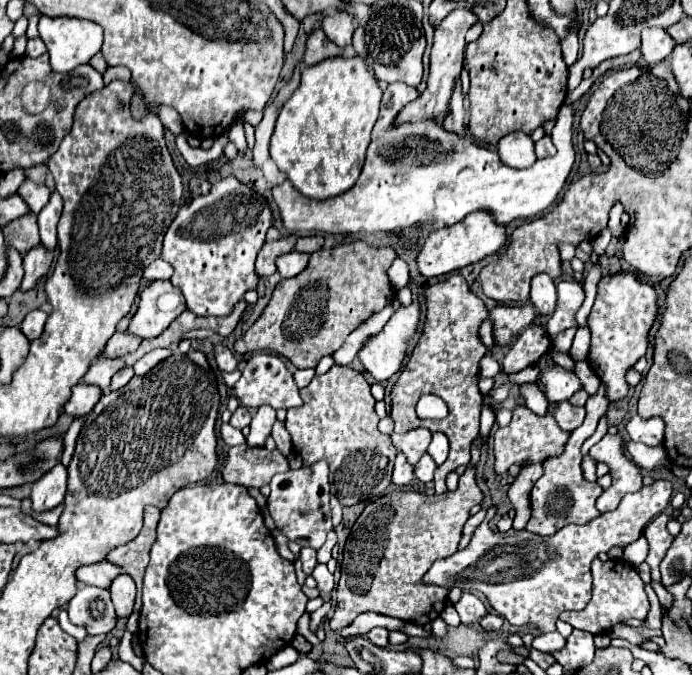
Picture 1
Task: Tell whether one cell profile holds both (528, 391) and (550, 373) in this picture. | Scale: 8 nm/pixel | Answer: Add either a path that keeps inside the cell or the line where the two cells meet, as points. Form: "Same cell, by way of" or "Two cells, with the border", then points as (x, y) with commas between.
Two cells, with the border (537, 382), (537, 386), (539, 386), (539, 389), (541, 389), (541, 391), (543, 391), (543, 395), (545, 395), (547, 401), (549, 401), (550, 404)

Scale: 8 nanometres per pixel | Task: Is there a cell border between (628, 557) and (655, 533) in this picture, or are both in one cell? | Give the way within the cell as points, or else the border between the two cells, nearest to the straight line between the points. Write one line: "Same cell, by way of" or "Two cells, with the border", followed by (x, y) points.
Two cells, with the border (644, 532), (645, 539), (647, 539), (647, 545), (649, 545), (649, 555), (647, 555), (647, 559), (645, 559), (645, 562)

